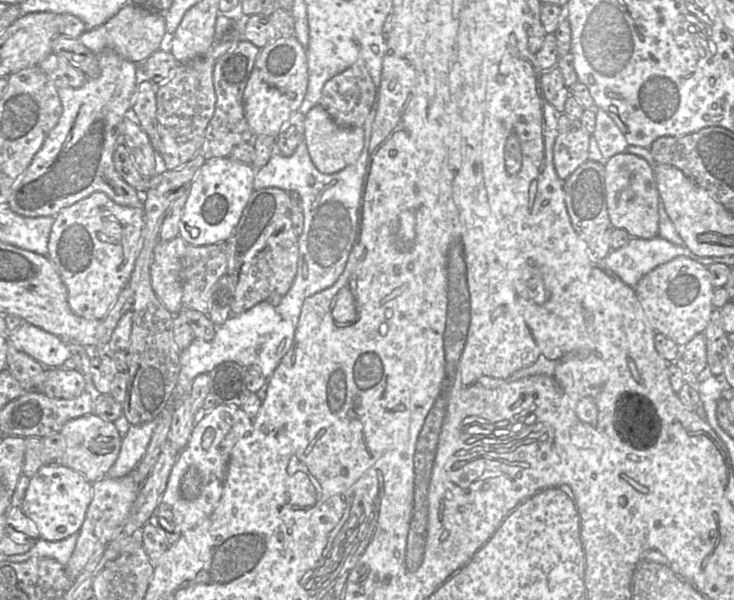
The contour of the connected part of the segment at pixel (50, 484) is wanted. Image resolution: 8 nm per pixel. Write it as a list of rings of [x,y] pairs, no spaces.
[[[64,464],[44,465],[30,478],[20,508],[35,525],[40,538],[63,540],[80,531],[92,500],[92,484],[81,473]]]

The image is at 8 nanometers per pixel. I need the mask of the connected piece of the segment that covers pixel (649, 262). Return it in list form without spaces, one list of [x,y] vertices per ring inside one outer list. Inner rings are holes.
[[[656,236],[651,239],[630,237],[627,244],[611,250],[603,262],[625,284],[635,287],[652,269],[679,256],[690,258],[706,267],[714,264],[714,259],[717,259],[697,256],[685,246],[675,245]]]

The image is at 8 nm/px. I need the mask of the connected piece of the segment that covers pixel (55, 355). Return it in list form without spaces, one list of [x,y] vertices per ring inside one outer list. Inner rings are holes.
[[[23,322],[14,331],[9,332],[7,341],[45,367],[59,368],[71,358],[66,342],[28,322]]]

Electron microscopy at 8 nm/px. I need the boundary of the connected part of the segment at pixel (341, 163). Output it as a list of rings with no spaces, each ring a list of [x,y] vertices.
[[[314,106],[305,115],[304,141],[315,167],[323,174],[333,174],[354,163],[364,145],[363,127],[341,127],[337,125],[321,106]]]

